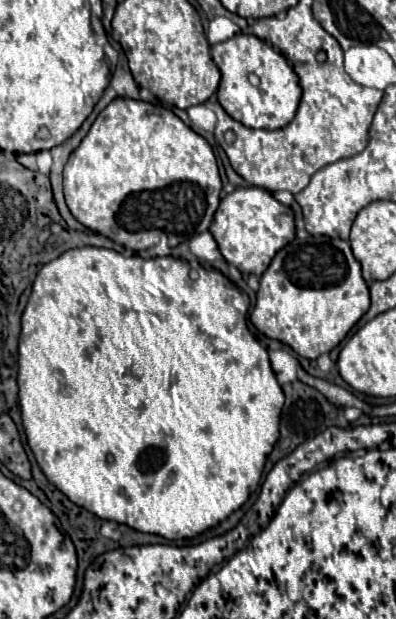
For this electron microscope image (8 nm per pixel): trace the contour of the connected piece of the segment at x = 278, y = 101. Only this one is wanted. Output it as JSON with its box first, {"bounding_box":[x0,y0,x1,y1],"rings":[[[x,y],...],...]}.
{"bounding_box":[211,33,301,129],"rings":[[[237,33],[235,37],[211,47],[211,57],[221,71],[219,103],[249,129],[281,129],[295,117],[301,101],[299,77],[285,55],[277,53],[255,35]]]}

